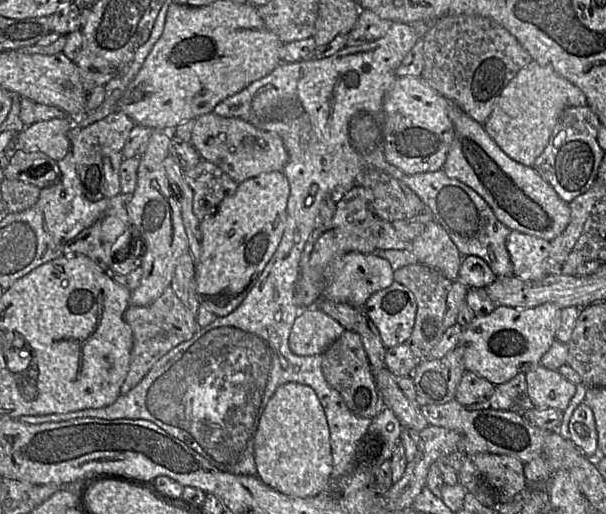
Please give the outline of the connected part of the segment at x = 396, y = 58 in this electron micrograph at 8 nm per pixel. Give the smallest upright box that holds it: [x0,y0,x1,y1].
[17,22,514,480]

